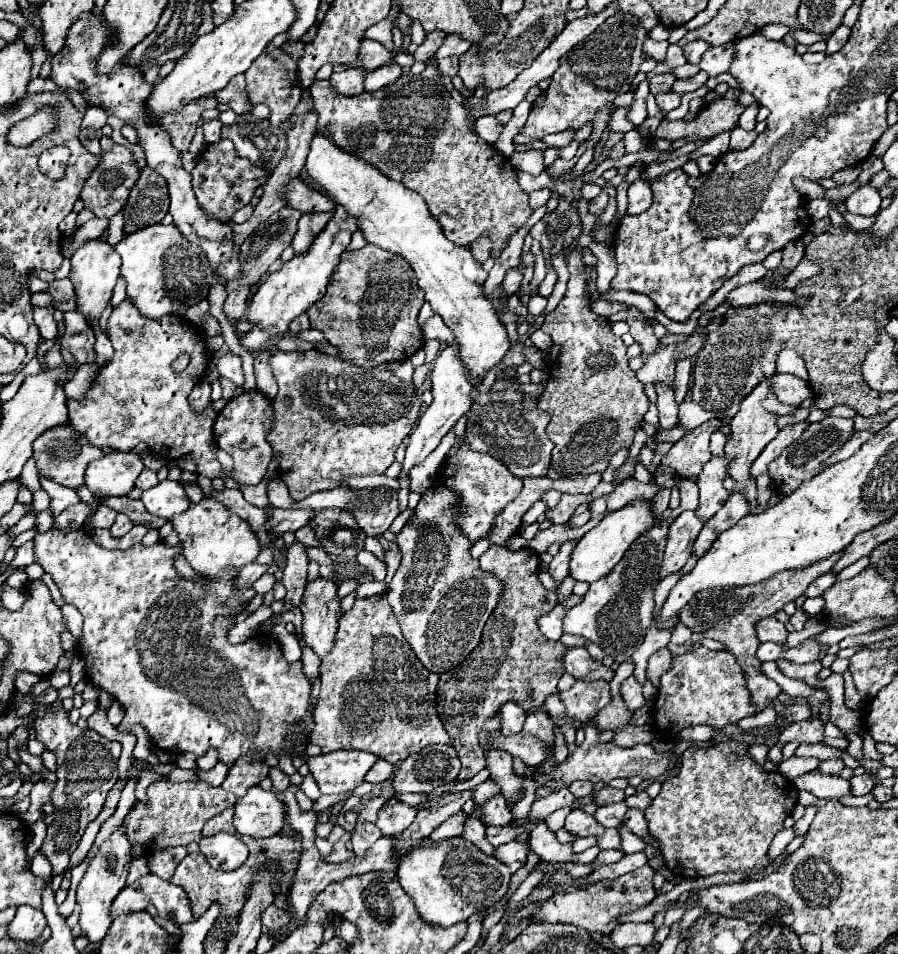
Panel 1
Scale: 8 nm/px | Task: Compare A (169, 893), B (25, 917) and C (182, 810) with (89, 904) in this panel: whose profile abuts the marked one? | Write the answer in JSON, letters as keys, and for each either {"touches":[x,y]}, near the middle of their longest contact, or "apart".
{"A":{"touches":[114,900]},"B":"apart","C":{"touches":[126,836]}}

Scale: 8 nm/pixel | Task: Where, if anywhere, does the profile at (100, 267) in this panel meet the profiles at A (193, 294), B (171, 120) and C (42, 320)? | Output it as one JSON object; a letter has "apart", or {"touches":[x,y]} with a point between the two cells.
{"A":{"touches":[120,260]},"B":"apart","C":"apart"}

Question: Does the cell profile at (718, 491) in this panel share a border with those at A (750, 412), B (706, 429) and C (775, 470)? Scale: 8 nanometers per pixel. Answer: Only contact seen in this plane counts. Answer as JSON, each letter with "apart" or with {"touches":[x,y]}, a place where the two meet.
{"A":{"touches":[728,464]},"B":{"touches":[705,464]},"C":"apart"}

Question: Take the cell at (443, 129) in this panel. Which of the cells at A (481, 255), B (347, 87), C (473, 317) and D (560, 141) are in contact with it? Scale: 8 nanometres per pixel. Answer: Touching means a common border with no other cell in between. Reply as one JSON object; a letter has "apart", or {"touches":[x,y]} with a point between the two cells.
{"A":{"touches":[489,238]},"B":{"touches":[342,94]},"C":{"touches":[397,182]},"D":"apart"}

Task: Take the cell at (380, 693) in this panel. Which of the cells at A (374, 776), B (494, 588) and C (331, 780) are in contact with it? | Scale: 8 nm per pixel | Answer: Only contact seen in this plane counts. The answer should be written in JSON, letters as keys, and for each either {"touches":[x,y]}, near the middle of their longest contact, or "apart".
{"A":{"touches":[387,761]},"B":{"touches":[405,638]},"C":{"touches":[354,749]}}

